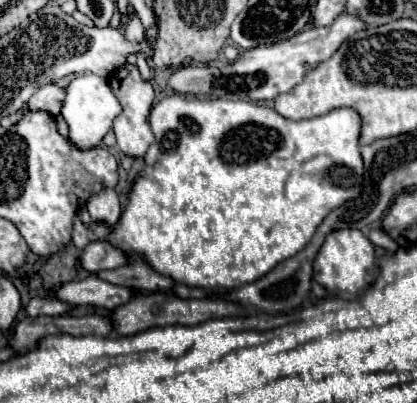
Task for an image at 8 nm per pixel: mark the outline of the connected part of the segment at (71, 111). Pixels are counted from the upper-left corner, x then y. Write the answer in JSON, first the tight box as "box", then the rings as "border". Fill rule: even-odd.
{"box":[62,74,122,148],"border":[[[82,74],[82,76],[74,78],[70,82],[70,86],[66,88],[66,100],[62,106],[62,116],[70,128],[68,136],[78,148],[98,146],[102,142],[104,134],[112,128],[112,122],[120,112],[122,112],[122,106],[118,102],[118,98],[114,96],[114,92],[110,90],[108,78],[102,78],[96,74]]]}

